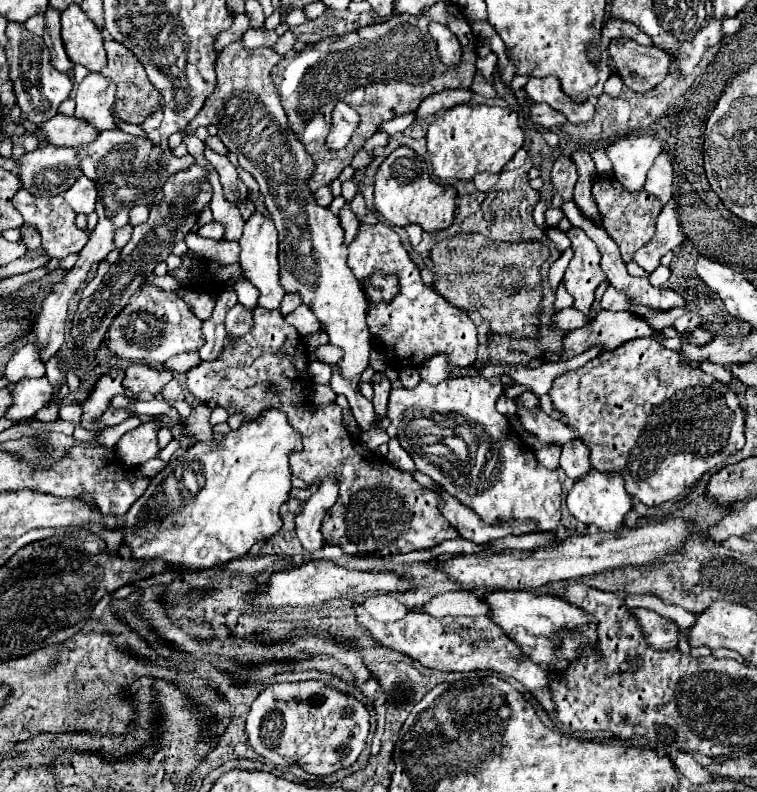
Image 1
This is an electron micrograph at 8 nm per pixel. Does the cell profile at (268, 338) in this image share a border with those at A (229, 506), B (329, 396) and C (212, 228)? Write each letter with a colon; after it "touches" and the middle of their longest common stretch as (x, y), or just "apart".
A: touches (290, 426)
B: touches (310, 394)
C: apart

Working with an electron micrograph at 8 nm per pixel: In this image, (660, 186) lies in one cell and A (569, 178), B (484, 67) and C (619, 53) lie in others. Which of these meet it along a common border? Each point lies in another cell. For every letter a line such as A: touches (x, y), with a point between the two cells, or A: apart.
A: apart
B: apart
C: apart

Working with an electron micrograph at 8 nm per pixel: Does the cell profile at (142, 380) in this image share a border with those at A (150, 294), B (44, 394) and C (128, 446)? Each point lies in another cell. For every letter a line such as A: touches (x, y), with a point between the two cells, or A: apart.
A: touches (148, 365)
B: apart
C: apart

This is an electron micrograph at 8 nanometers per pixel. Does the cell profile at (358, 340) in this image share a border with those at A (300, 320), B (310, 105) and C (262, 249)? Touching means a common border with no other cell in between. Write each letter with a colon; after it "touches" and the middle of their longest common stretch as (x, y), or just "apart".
A: touches (313, 314)
B: touches (290, 125)
C: touches (277, 256)

